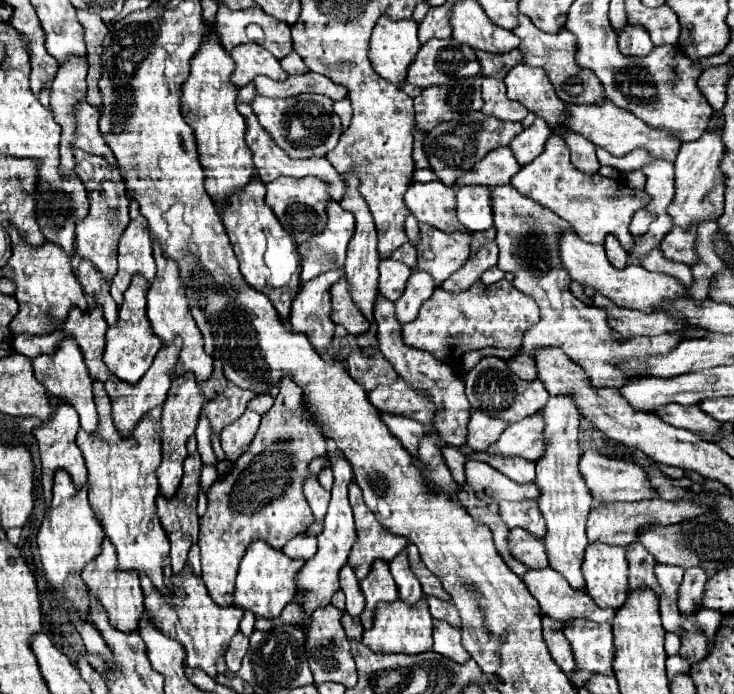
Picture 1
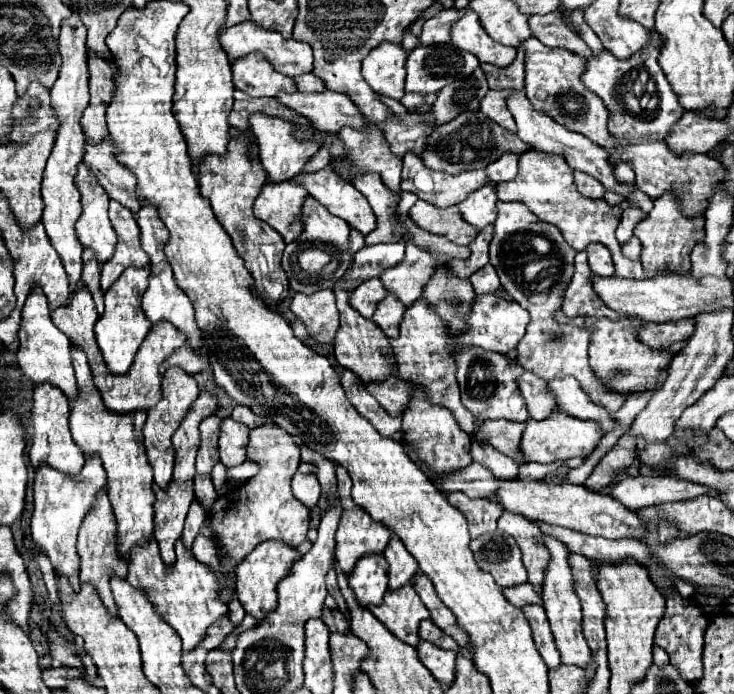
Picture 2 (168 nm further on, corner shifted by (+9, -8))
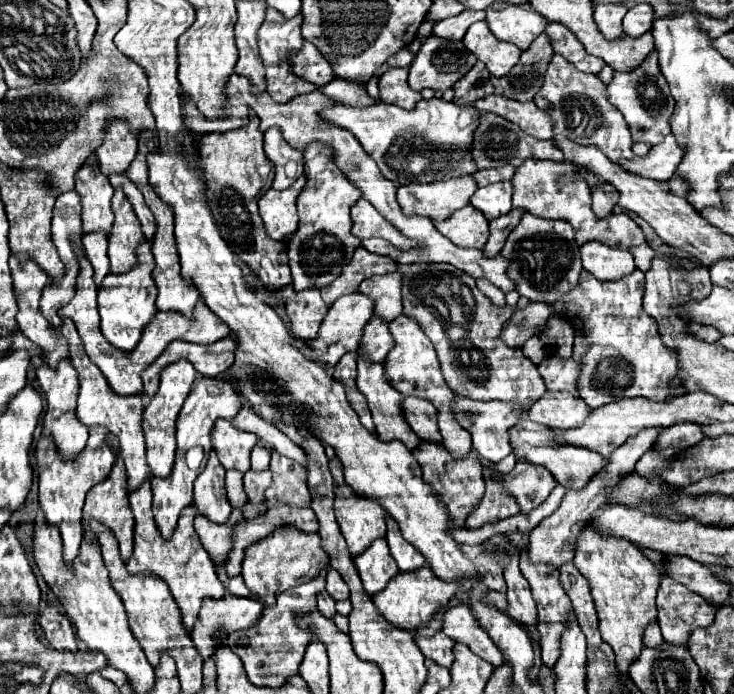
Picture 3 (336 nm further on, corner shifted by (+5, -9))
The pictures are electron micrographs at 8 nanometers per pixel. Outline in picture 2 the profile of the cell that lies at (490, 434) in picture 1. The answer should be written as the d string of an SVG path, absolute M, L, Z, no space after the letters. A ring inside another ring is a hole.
M484 420L478 430L478 440L492 444L496 450L522 464L522 460L518 460L518 440L522 438L522 428L526 428L524 422Z

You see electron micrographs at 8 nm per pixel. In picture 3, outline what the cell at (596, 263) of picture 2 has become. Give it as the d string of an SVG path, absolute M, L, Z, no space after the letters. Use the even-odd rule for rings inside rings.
M590 241L582 245L580 253L582 253L584 269L590 271L598 281L626 277L636 269L634 255L630 251L614 249L600 241Z

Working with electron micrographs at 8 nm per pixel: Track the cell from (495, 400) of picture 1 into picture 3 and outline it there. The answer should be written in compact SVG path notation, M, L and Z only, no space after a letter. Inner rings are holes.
M414 263L414 265L398 265L404 275L404 287L402 287L402 299L404 299L404 313L414 317L424 333L430 337L430 341L436 347L442 375L450 389L460 397L470 397L476 401L504 401L514 403L520 407L530 407L542 393L546 391L544 381L536 369L536 365L524 357L518 349L510 349L502 341L498 341L498 329L510 319L512 307L496 307L488 301L486 295L482 295L476 289L476 281L472 275L462 273L460 269L448 265L448 263Z

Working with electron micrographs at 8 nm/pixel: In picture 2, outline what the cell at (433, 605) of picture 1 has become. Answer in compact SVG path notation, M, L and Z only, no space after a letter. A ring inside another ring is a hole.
M424 620L424 622L420 624L418 636L420 636L420 640L432 642L432 644L438 646L438 648L446 648L446 650L454 650L454 652L460 648L460 646L458 646L454 640L450 640L450 636L444 634L432 620Z

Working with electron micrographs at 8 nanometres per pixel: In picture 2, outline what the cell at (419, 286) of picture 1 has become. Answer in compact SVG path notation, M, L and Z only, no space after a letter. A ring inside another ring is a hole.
M386 296L386 300L382 300L372 316L372 320L378 324L378 328L382 328L382 332L388 338L396 338L398 336L398 324L402 320L406 306L400 304L394 296Z

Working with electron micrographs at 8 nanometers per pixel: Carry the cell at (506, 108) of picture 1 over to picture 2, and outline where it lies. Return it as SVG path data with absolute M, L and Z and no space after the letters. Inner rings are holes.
M488 90L480 104L480 110L488 118L492 118L496 124L500 124L502 128L516 132L514 118L512 118L510 110L506 108L506 96L510 96L510 90Z

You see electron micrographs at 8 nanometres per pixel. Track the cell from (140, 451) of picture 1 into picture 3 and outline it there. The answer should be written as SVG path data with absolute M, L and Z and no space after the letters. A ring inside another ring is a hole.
M62 319L60 327L62 335L70 343L70 361L74 369L78 371L78 381L80 381L80 393L78 393L78 419L88 427L104 427L114 439L118 439L116 447L116 457L124 461L126 465L126 475L128 475L128 493L136 491L142 487L146 479L152 477L152 471L146 463L146 449L144 449L144 433L142 433L142 413L144 413L144 403L142 397L114 397L110 393L106 379L102 377L102 371L86 357L86 351L82 349L76 325L70 319Z

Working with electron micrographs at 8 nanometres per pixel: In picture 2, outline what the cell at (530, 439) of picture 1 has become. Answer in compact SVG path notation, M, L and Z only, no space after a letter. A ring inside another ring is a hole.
M554 412L552 418L548 420L528 420L526 430L522 436L522 454L526 462L540 462L540 464L550 464L556 460L568 460L574 456L586 458L596 446L598 440L602 440L604 432L598 428L594 422L578 420L566 412Z

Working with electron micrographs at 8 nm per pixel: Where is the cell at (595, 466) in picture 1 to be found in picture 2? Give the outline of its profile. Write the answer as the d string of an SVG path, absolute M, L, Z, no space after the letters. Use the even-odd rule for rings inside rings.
M630 476L614 484L608 490L608 494L620 500L630 510L646 508L650 504L660 502L664 504L664 502L690 500L694 496L714 496L714 492L710 492L708 488L700 488L698 484L690 484L688 480L678 480L674 476L658 476L658 478Z

